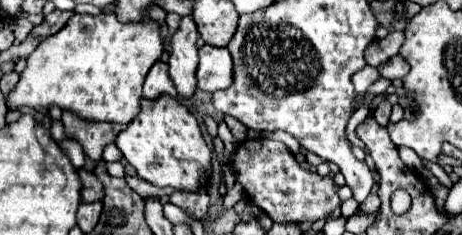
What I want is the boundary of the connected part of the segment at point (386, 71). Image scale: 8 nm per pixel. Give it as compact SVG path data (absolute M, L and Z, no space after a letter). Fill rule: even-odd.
M400 55L388 59L386 63L378 65L378 73L380 77L386 77L386 79L404 79L404 75L410 71L410 67L404 63L404 59Z

